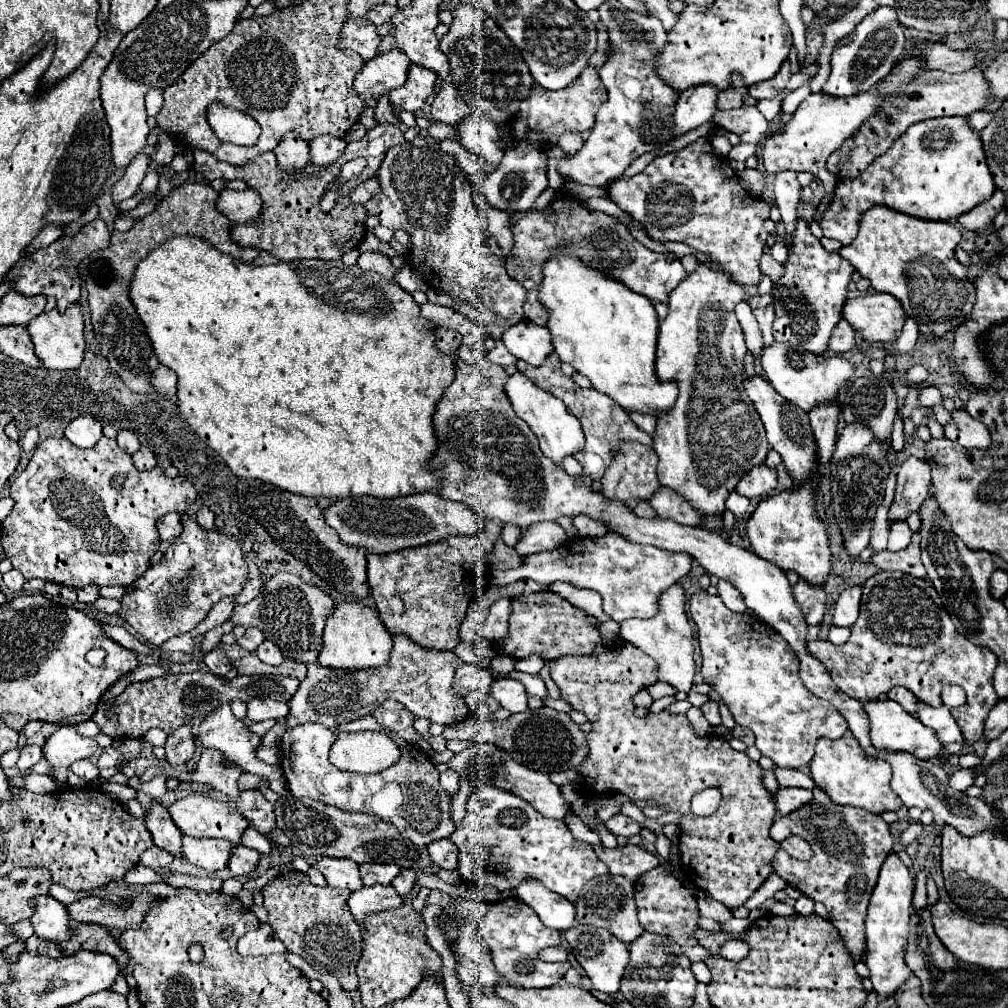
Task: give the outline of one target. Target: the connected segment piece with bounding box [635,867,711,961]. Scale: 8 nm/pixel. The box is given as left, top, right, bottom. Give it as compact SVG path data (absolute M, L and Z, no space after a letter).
M655 867L645 875L641 875L635 881L635 905L639 909L641 925L651 933L659 933L659 935L667 935L669 939L675 939L675 943L679 943L679 947L689 957L689 961L705 961L711 957L703 949L703 945L699 945L699 941L695 939L695 931L699 929L697 921L701 919L697 909L697 899L669 871Z

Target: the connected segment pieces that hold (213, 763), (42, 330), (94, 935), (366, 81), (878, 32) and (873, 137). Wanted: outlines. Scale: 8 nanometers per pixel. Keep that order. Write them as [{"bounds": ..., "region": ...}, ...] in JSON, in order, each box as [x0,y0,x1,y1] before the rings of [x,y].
[{"bounds":[140,749,243,799],"region":[[[203,749],[201,757],[197,761],[197,773],[178,772],[176,768],[169,764],[163,767],[153,766],[141,774],[140,782],[149,782],[158,775],[171,776],[180,780],[197,781],[197,783],[209,785],[209,787],[225,793],[229,799],[233,799],[233,797],[239,795],[237,779],[241,777],[241,773],[243,773],[243,769],[229,765],[229,761],[225,761],[225,755],[219,755],[219,751]]]},{"bounds":[27,303,85,371],"region":[[[71,303],[71,307],[67,307],[65,313],[59,313],[57,309],[41,313],[27,325],[27,331],[33,339],[35,353],[39,355],[43,367],[63,371],[63,369],[77,369],[81,365],[85,351],[85,335],[83,335],[83,313],[79,303]]]},{"bounds":[59,923,129,971],"region":[[[79,923],[77,929],[73,929],[71,939],[67,943],[59,943],[59,947],[63,949],[63,955],[73,955],[79,949],[107,953],[119,963],[121,971],[125,971],[125,967],[129,965],[127,951],[123,951],[119,947],[119,943],[111,937],[111,933],[105,927],[99,927],[99,925],[81,925]]]},{"bounds":[355,49,411,99],"region":[[[399,49],[381,53],[363,65],[355,79],[355,89],[363,99],[381,97],[383,93],[389,93],[407,81],[409,67],[411,59],[407,59],[407,55],[403,55]]]},{"bounds":[823,7,905,97],"region":[[[879,7],[871,15],[867,15],[851,35],[843,37],[831,55],[831,77],[823,87],[823,93],[849,97],[859,91],[867,91],[873,87],[881,77],[889,73],[895,61],[901,57],[905,49],[905,35],[903,27],[897,21],[893,7]]]},{"bounds":[827,67,991,179],"region":[[[973,67],[963,73],[947,73],[941,69],[923,71],[905,91],[903,97],[893,97],[883,103],[883,111],[879,115],[871,117],[859,133],[855,133],[851,139],[847,139],[839,151],[831,153],[827,159],[827,169],[837,179],[853,179],[859,177],[871,161],[881,157],[893,141],[905,133],[905,129],[913,123],[931,119],[931,117],[945,117],[945,115],[971,115],[973,111],[983,109],[987,105],[987,99],[991,99],[991,93],[987,91],[987,79],[983,79],[983,71]]]}]

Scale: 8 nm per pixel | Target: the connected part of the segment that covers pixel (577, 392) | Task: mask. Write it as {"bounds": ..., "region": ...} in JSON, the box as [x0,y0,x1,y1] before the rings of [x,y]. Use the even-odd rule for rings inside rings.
{"bounds":[517,353,653,481],"region":[[[551,353],[545,363],[541,367],[531,367],[529,363],[523,363],[523,361],[517,361],[517,369],[527,377],[531,379],[537,387],[543,387],[545,391],[549,391],[551,395],[559,397],[565,407],[581,421],[581,427],[583,427],[583,433],[585,433],[585,447],[583,451],[579,451],[577,455],[573,455],[581,467],[583,467],[583,475],[589,475],[593,481],[599,481],[607,467],[611,465],[613,457],[615,457],[615,449],[611,447],[609,439],[619,439],[619,443],[625,443],[625,441],[635,441],[635,443],[641,443],[641,445],[647,445],[651,447],[653,445],[653,439],[651,435],[647,435],[645,431],[641,431],[633,419],[629,417],[629,413],[619,407],[619,403],[615,403],[609,395],[603,395],[601,391],[595,391],[595,389],[581,389],[573,383],[571,377],[563,375],[561,367],[559,367],[559,357],[555,353]]]}

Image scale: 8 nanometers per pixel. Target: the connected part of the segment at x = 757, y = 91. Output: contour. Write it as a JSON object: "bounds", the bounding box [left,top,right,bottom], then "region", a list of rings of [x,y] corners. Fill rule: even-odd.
{"bounds":[749,61,791,99],"region":[[[785,61],[783,67],[779,69],[779,73],[773,79],[757,83],[757,85],[751,85],[749,95],[755,97],[755,99],[773,99],[779,93],[783,93],[783,89],[789,83],[789,79],[791,79],[791,67],[789,67],[789,61]]]}

